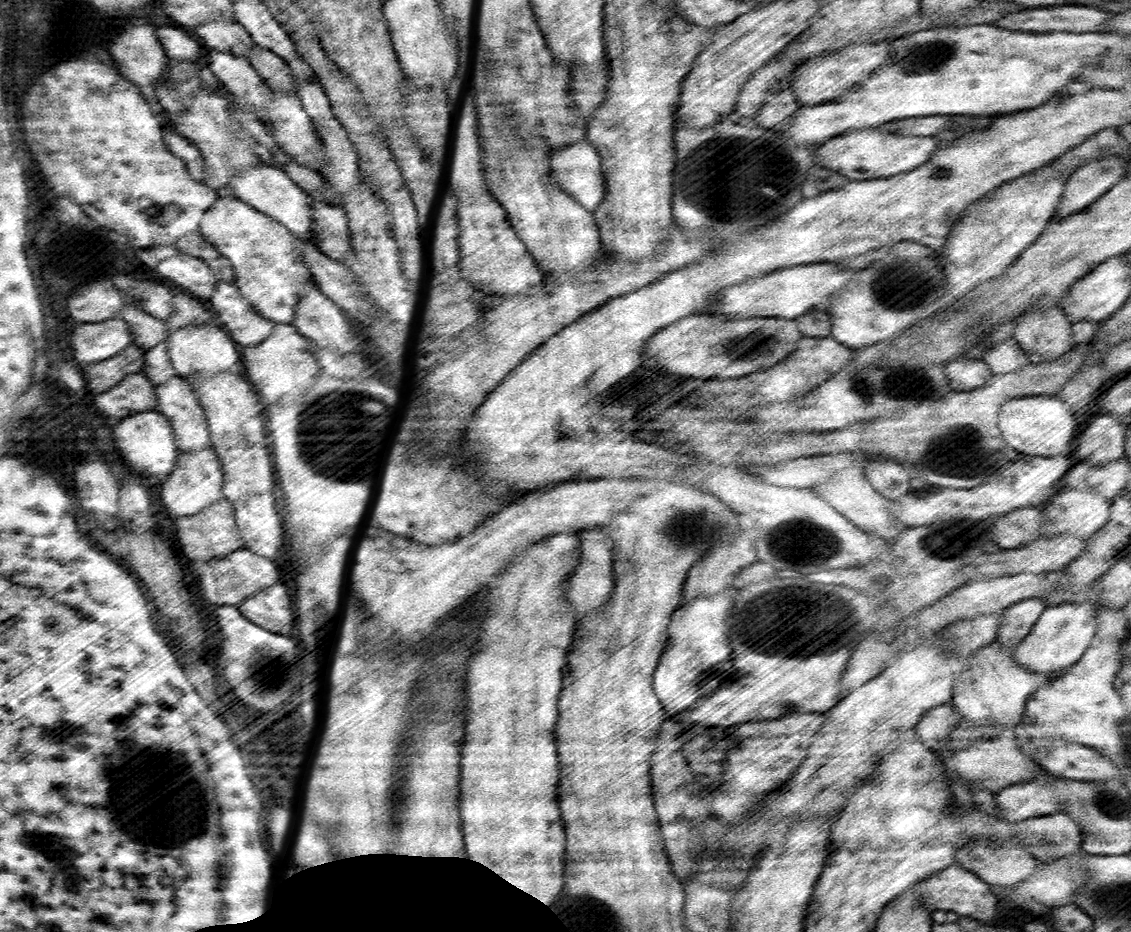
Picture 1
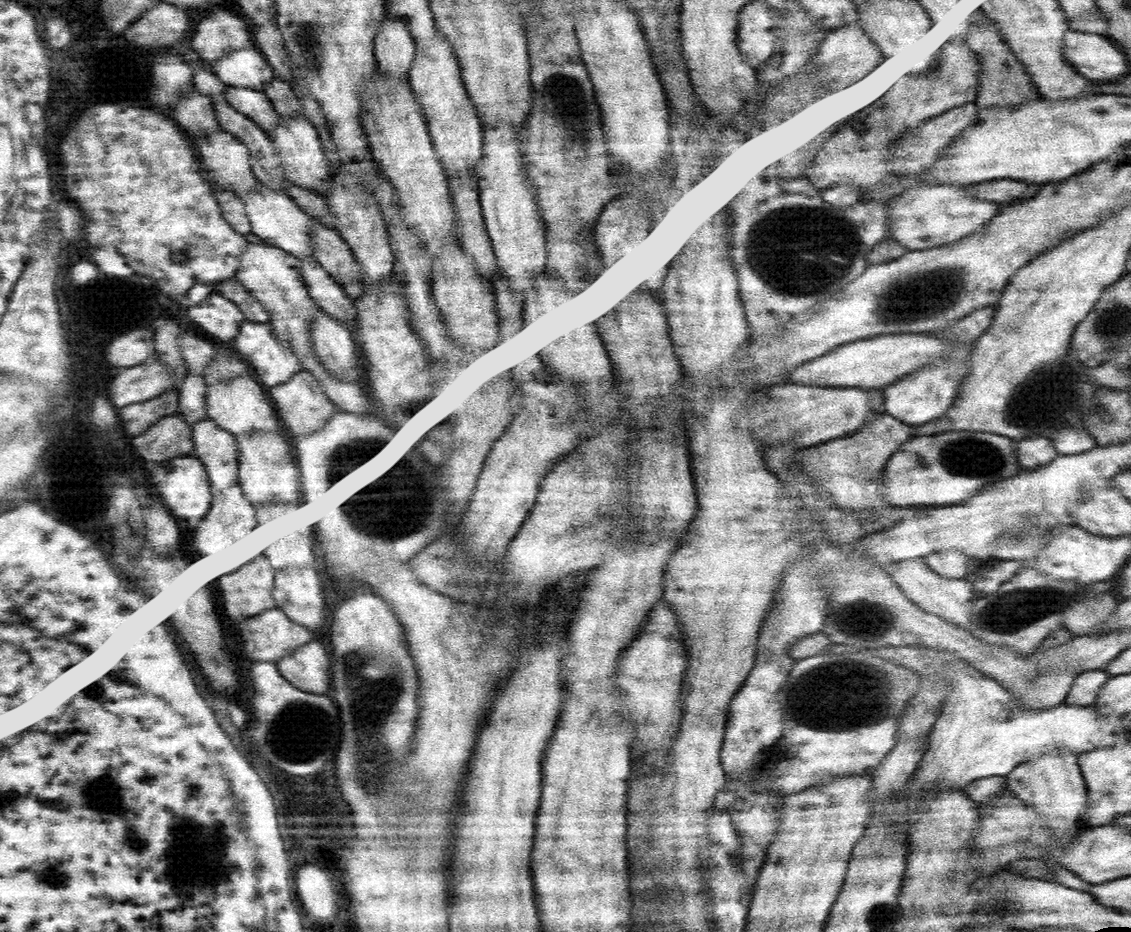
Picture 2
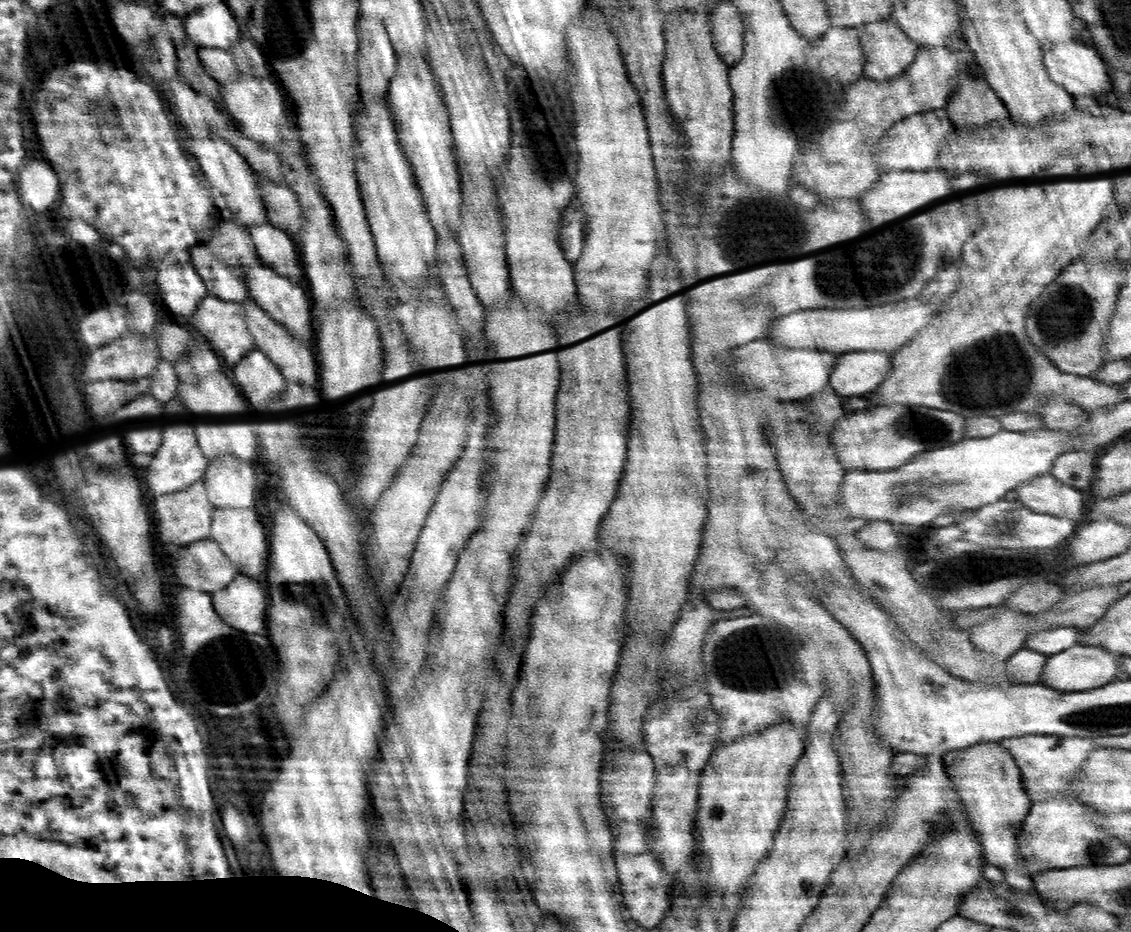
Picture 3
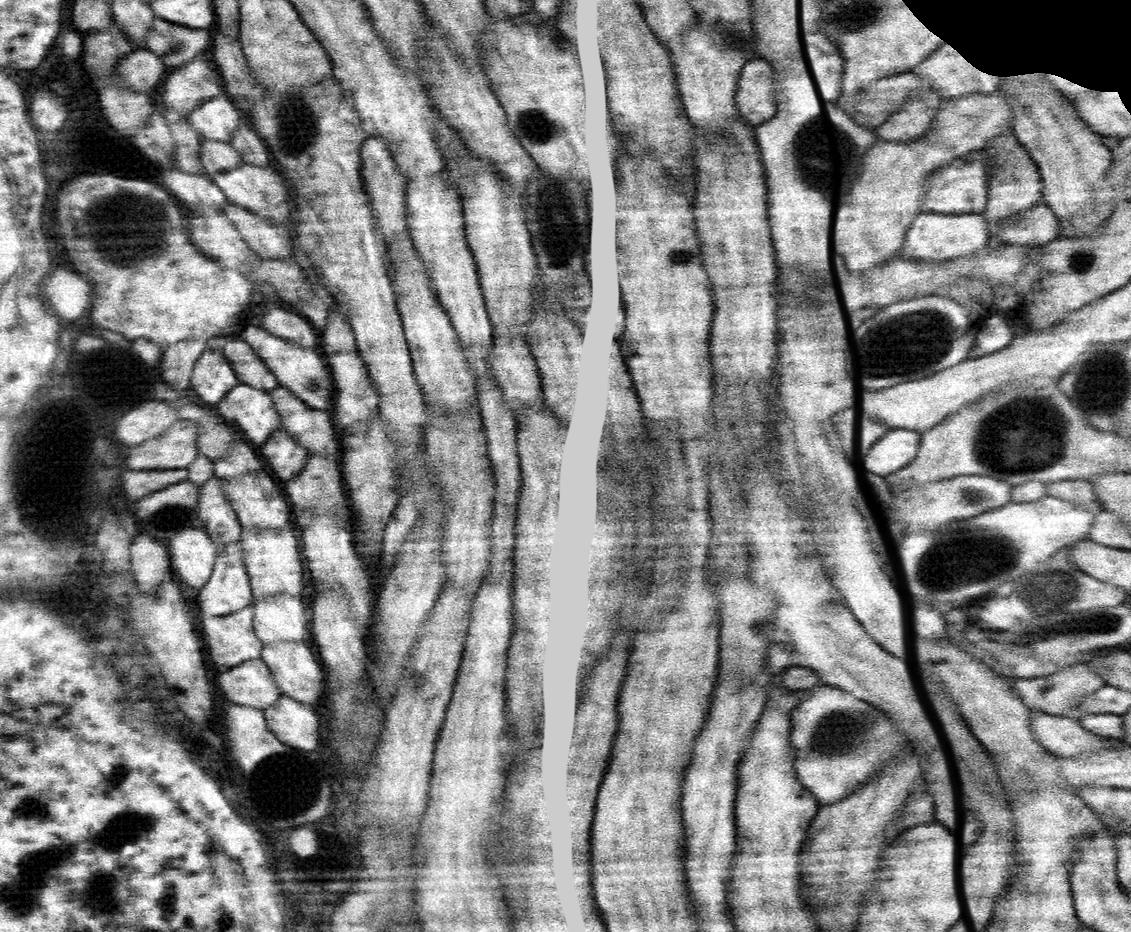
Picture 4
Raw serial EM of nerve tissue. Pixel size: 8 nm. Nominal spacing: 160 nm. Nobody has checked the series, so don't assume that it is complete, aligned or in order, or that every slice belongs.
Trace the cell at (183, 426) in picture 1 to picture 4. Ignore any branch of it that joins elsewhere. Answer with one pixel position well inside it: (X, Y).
(218, 518)

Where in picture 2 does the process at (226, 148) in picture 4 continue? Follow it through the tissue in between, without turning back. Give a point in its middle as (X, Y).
(254, 104)

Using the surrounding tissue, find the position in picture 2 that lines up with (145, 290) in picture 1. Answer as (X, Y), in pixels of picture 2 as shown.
(177, 334)

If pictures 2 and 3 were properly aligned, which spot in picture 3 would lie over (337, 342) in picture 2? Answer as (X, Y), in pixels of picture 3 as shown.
(302, 321)

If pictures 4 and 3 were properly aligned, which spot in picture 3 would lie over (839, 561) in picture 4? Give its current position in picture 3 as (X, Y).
(759, 488)

